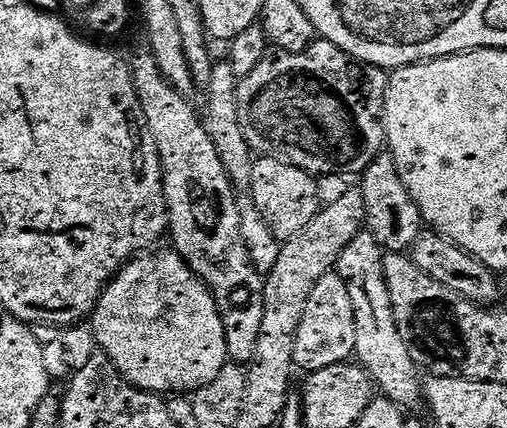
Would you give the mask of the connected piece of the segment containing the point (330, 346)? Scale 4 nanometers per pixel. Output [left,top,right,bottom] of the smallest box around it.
[295,272,356,374]

